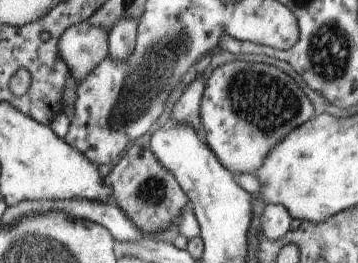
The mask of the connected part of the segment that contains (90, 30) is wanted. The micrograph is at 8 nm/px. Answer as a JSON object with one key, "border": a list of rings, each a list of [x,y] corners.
{"border":[[[84,22],[74,24],[66,28],[57,39],[57,52],[66,64],[68,75],[74,78],[75,83],[78,85],[84,80],[93,69],[107,56],[107,31],[99,28],[98,26],[91,26]]]}

